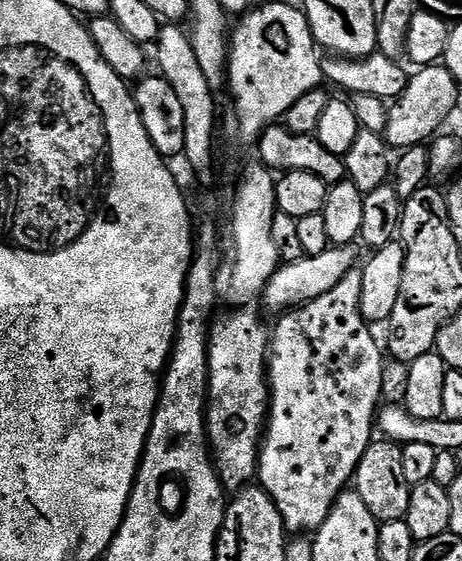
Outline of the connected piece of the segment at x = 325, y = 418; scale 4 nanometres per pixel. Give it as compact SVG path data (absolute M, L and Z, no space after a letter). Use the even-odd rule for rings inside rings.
M361 270L350 271L328 293L316 297L310 303L303 303L287 310L286 315L275 327L272 327L272 334L268 339L268 386L270 389L270 406L268 408L268 426L264 431L262 446L258 452L258 474L257 482L269 493L276 509L282 518L282 524L286 526L287 532L291 536L298 537L303 533L317 532L318 528L324 525L330 510L334 508L334 502L347 490L348 484L353 480L354 472L358 470L358 463L364 457L364 453L369 449L372 440L376 435L376 416L383 402L381 391L381 375L384 364L384 351L374 340L371 324L366 322L362 315L362 310L358 304L360 289L362 288Z

